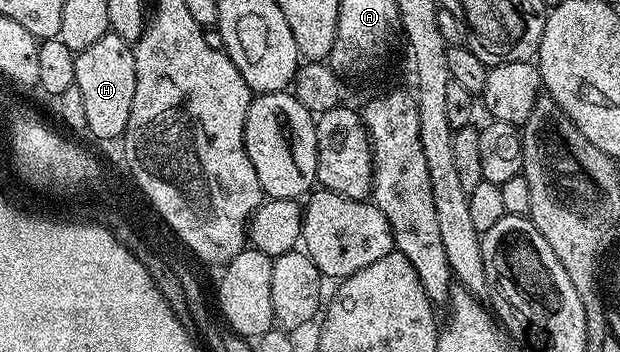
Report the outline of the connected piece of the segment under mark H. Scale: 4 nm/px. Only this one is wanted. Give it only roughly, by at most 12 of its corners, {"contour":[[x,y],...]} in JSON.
{"contour":[[108,32],[75,55],[87,132],[124,137],[133,45]]}

